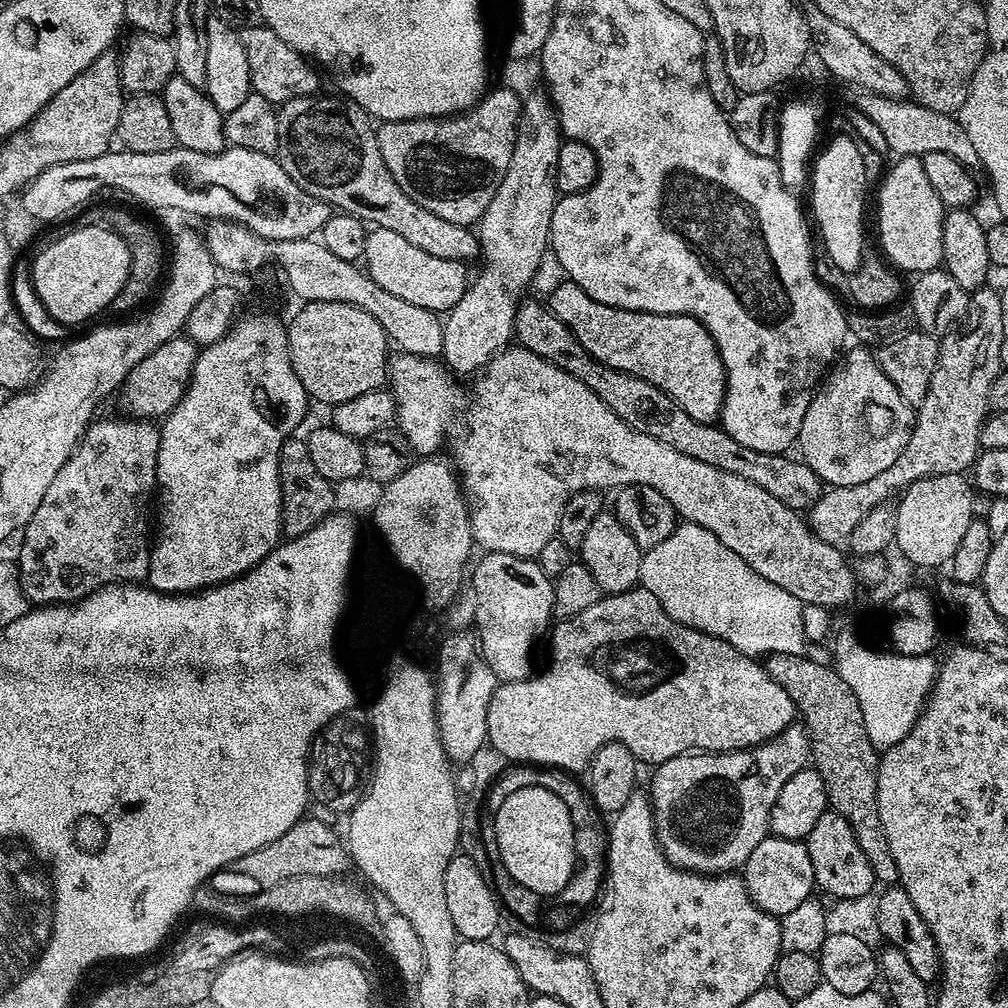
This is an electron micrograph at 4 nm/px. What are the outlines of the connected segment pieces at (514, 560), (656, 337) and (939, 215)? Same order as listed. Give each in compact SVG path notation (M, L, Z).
M484 552L481 557L472 572L472 620L476 623L474 636L478 641L480 656L486 662L486 666L494 670L497 681L526 680L533 671L532 643L544 627L549 627L548 619L554 616L556 603L552 580L546 574L542 574L542 570L532 558L501 552Z
M573 280L561 281L546 297L548 309L598 363L650 382L650 386L662 390L675 404L682 406L694 422L716 424L719 421L728 379L716 343L694 317L606 306L590 298Z
M901 156L896 162L893 168L891 165L883 173L879 181L881 182L880 209L876 212L876 220L880 223L880 244L885 252L883 255L887 263L895 266L901 273L929 272L941 267L944 262L942 222L946 209L938 194L934 194L934 186L930 186L930 178L926 178L921 157Z

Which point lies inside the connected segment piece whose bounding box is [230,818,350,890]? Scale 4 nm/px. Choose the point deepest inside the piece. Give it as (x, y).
(310, 848)

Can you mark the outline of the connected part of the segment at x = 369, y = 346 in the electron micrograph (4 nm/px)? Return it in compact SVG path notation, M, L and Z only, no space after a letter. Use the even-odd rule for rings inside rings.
M304 302L299 307L296 317L286 324L288 349L294 374L298 374L298 382L302 382L313 401L321 400L327 406L335 406L350 402L350 398L358 398L358 394L385 387L390 363L390 341L371 314L366 314L366 310L358 310L358 306L350 306L346 302Z

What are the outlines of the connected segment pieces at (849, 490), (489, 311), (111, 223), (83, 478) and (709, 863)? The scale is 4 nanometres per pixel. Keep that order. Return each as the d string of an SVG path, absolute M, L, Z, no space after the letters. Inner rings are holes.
M985 286L971 293L968 312L959 327L943 333L930 390L926 390L926 398L915 409L912 433L894 466L866 482L858 482L858 486L829 487L823 491L806 512L812 533L827 544L843 545L870 510L889 503L892 497L888 496L895 497L914 482L931 476L967 473L981 451L980 431L990 414L990 386L994 386L994 378L1001 370L1002 302L995 287Z
M509 59L504 68L503 83L520 95L520 124L516 127L514 150L510 154L510 166L506 170L506 178L498 186L494 198L490 198L490 206L482 214L478 222L480 237L480 256L484 265L480 273L475 273L468 289L462 298L443 317L444 333L442 334L442 360L449 373L457 377L479 373L491 362L499 352L509 347L516 331L516 311L521 300L525 299L528 287L544 260L544 252L549 251L552 234L552 211L558 199L556 191L556 163L558 150L562 143L561 130L556 123L556 113L547 95L532 96L541 91L542 84L538 72L531 63Z
M100 204L97 208L91 208L87 209L87 212L89 211L88 217L82 220L83 227L110 230L114 234L118 234L130 250L128 277L122 286L122 290L118 290L111 307L113 313L128 312L131 308L138 307L152 291L154 291L153 293L157 291L158 285L166 272L166 244L164 248L159 234L146 221L139 220L134 213L127 212L124 208L111 208L108 204Z
M127 418L128 420L100 420L89 424L80 443L76 445L76 451L58 470L54 482L46 489L42 503L38 510L34 510L34 518L22 529L24 541L20 544L20 585L24 591L24 599L32 606L47 606L50 604L70 604L77 600L85 600L89 594L96 592L99 588L107 588L109 584L134 584L144 582L148 579L148 567L152 561L152 548L150 547L150 536L148 540L148 507L154 504L154 493L156 486L156 467L158 466L158 444L160 442L160 429L151 420L143 418Z
M793 722L789 728L782 730L772 740L767 740L764 744L755 744L753 748L741 750L739 752L713 752L711 754L685 754L675 756L666 762L655 765L652 776L652 824L656 827L656 841L660 844L660 849L664 856L675 868L684 868L687 872L701 872L704 876L718 876L721 874L732 874L737 870L743 869L745 862L754 854L754 846L762 842L765 836L769 835L768 823L770 822L770 810L774 810L774 802L778 802L778 794L782 791L782 786L798 774L806 766L806 758L811 757L812 743L808 739L808 731L803 723Z

